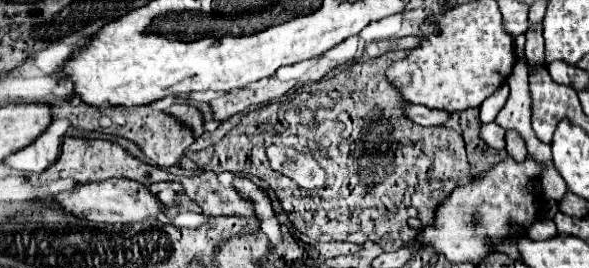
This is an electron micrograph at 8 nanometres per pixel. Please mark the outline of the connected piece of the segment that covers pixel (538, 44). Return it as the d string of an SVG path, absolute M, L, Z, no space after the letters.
M542 23L532 25L524 35L526 35L526 59L528 59L530 63L544 63Z

